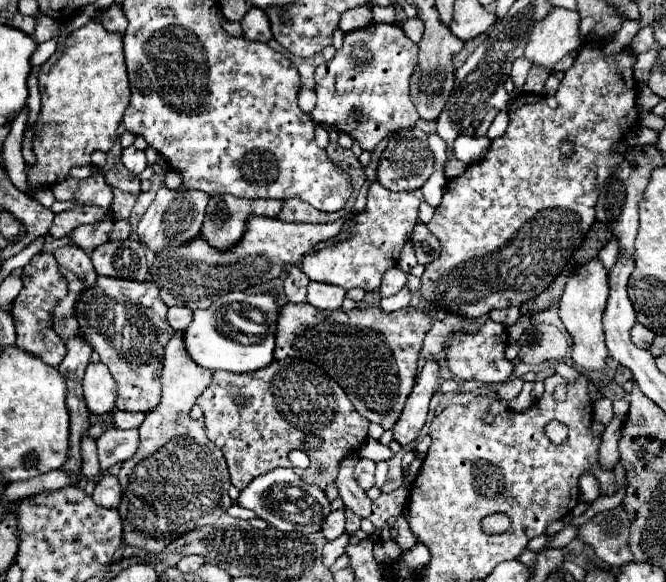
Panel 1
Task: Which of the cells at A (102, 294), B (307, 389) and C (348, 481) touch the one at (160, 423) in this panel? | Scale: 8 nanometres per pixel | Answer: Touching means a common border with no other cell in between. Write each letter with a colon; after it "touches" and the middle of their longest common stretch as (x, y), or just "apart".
A: touches (161, 373)
B: touches (219, 450)
C: apart

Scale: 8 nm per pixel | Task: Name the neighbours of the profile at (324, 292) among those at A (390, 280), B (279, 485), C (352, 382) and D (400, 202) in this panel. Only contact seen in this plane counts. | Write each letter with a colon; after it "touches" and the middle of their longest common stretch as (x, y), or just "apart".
A: apart
B: apart
C: touches (321, 309)
D: touches (329, 283)

